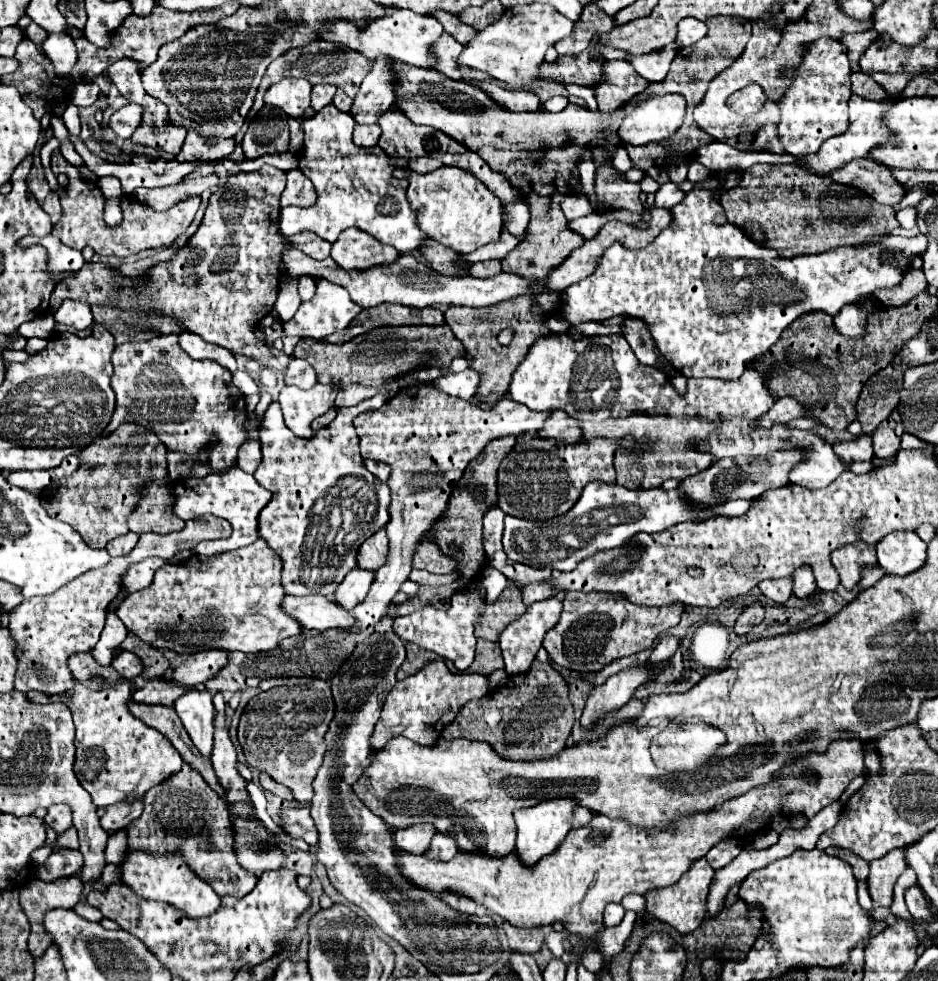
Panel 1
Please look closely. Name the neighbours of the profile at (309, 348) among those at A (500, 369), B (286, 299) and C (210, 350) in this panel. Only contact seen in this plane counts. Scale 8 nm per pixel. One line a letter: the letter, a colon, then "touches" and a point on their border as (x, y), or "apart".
A: touches (457, 338)
B: apart
C: apart

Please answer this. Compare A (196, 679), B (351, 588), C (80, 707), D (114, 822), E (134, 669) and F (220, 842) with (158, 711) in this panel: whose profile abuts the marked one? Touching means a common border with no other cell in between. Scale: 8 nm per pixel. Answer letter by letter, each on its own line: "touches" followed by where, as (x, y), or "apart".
A: apart
B: apart
C: touches (155, 729)
D: apart
E: apart
F: touches (203, 779)

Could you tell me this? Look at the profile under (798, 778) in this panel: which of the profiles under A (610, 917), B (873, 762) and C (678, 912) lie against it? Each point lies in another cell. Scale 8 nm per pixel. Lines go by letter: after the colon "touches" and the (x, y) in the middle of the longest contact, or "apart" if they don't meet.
A: touches (604, 909)
B: touches (863, 759)
C: touches (677, 880)

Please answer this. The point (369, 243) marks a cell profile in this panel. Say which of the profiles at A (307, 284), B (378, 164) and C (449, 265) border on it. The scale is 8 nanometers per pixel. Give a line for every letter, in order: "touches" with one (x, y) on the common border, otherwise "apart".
A: apart
B: touches (368, 234)
C: apart

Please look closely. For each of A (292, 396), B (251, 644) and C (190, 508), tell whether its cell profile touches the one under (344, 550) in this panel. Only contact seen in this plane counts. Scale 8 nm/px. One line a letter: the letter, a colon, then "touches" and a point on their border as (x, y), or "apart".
A: touches (292, 430)
B: touches (281, 561)
C: touches (266, 505)

